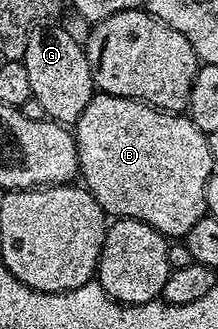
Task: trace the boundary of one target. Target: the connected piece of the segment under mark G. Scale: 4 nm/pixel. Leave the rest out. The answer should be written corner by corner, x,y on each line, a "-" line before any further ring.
40,25
32,31
21,61
29,72
31,98
45,109
47,118
64,125
74,124
96,90
87,53
81,44
73,41
59,25

